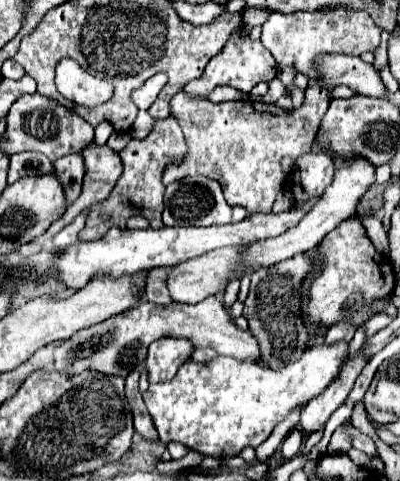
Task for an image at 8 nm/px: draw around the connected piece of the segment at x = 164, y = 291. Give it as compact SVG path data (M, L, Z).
M156 267L149 271L145 294L147 301L161 306L167 306L172 302L166 285L167 276L167 267Z

